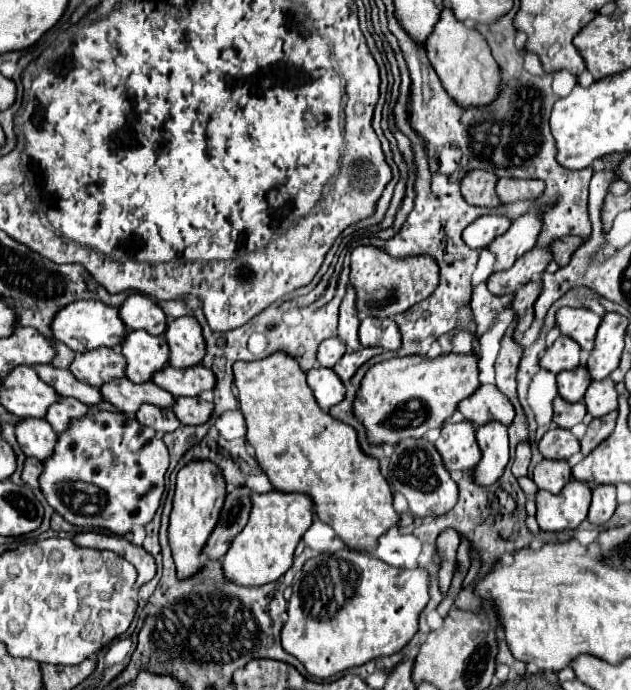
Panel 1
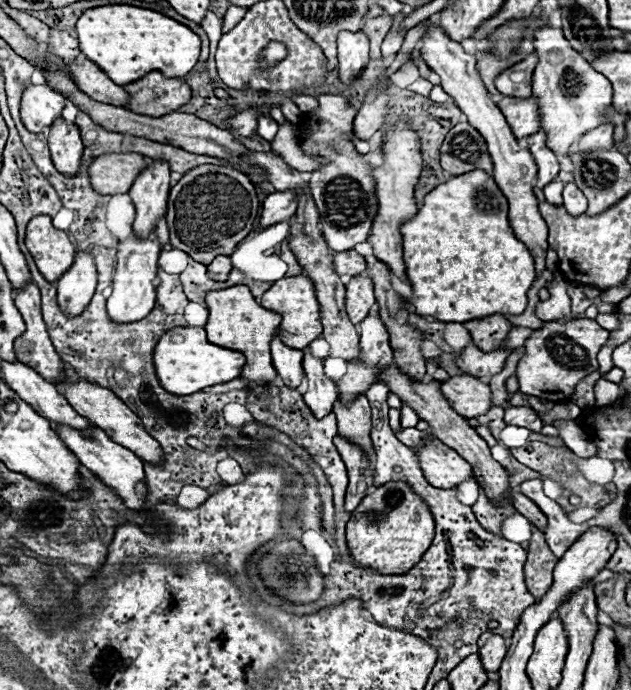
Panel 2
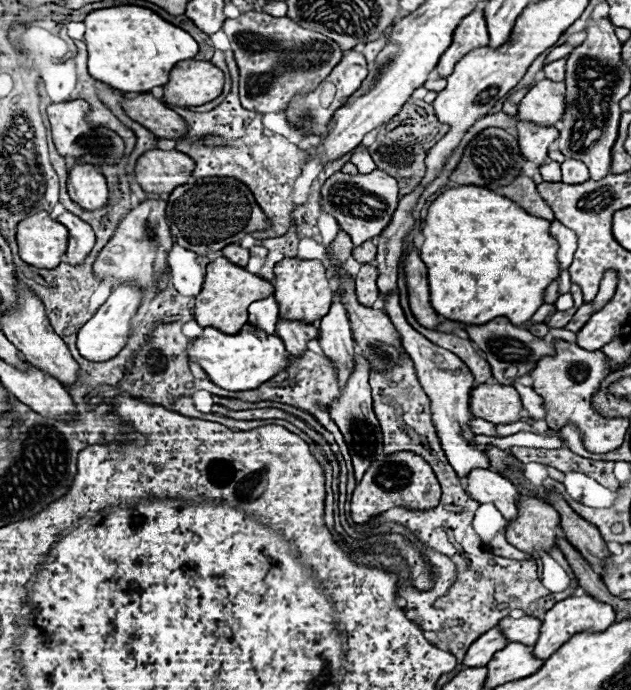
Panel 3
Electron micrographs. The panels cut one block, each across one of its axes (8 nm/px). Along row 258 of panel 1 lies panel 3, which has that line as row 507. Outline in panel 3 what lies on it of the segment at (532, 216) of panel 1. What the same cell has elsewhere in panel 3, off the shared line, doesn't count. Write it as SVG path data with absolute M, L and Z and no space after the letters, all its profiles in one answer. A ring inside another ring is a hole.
M474 468L466 478L460 480L464 492L476 502L492 502L506 520L514 520L518 512L518 490L516 486L488 468Z

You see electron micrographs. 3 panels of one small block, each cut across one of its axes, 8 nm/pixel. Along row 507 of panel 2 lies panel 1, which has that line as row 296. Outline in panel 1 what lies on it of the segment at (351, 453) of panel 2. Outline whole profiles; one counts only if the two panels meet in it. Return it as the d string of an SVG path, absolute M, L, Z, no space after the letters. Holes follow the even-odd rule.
M348 286L348 292L340 304L340 322L338 322L338 338L346 344L348 350L360 350L358 340L358 310L354 310L354 288Z

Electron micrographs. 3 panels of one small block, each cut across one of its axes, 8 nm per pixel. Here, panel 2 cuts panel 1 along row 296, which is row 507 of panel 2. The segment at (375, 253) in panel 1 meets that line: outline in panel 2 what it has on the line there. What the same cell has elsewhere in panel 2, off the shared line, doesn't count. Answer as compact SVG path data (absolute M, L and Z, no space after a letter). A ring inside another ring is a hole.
M388 482L380 488L376 488L374 494L364 496L358 508L350 514L350 520L346 524L346 544L350 550L350 556L354 558L356 566L372 568L378 574L406 574L412 566L416 566L418 558L424 556L424 552L430 548L434 538L434 518L428 510L428 506L412 492L412 488L406 482Z

